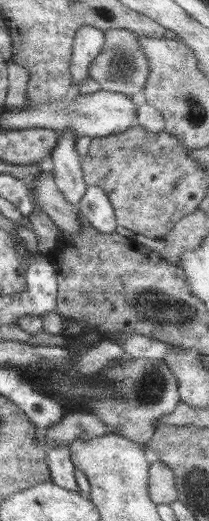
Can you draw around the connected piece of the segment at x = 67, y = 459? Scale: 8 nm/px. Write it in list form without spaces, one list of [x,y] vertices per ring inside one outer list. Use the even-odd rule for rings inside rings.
[[[53,444],[46,448],[46,458],[50,469],[50,479],[61,488],[79,492],[75,481],[75,467],[72,463],[70,447],[67,444]]]

